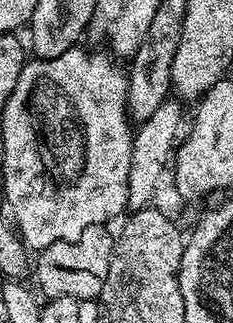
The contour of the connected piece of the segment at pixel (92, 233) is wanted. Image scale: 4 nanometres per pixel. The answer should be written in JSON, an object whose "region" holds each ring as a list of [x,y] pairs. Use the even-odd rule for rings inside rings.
{"region":[[[107,225],[85,227],[75,241],[58,241],[49,247],[38,250],[39,262],[34,262],[33,277],[39,280],[47,297],[69,295],[81,303],[98,298],[99,292],[105,287],[105,275],[109,275],[109,259],[113,255],[115,237]]]}

